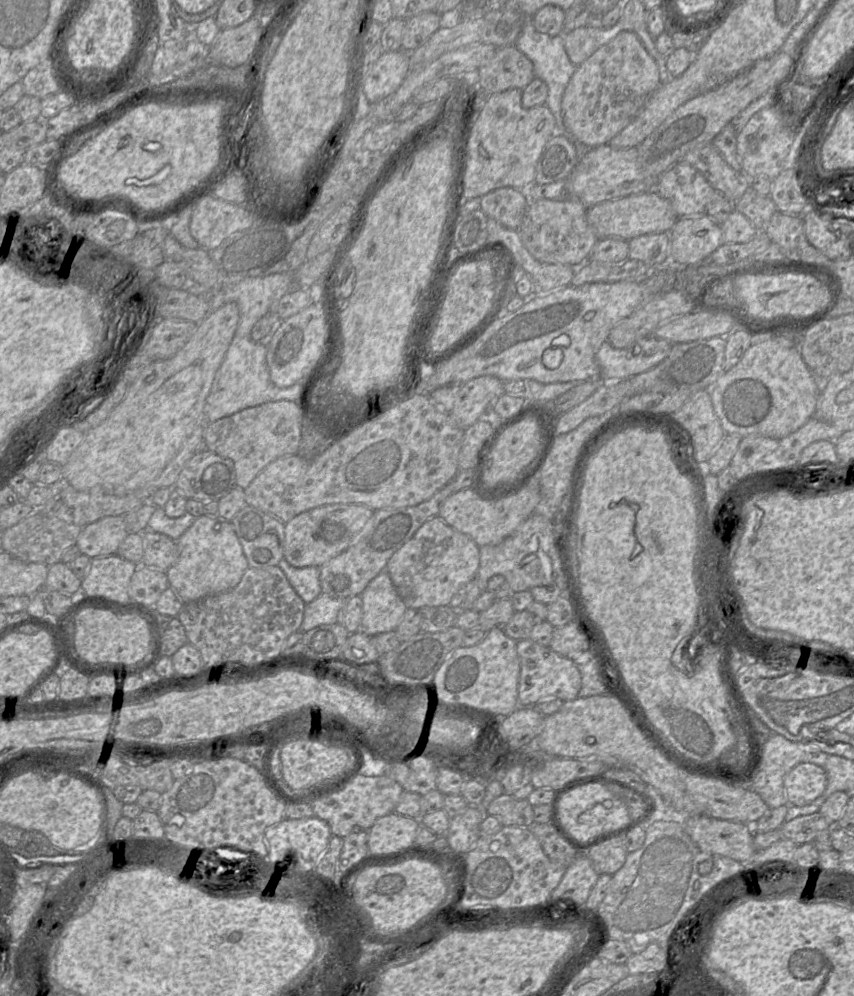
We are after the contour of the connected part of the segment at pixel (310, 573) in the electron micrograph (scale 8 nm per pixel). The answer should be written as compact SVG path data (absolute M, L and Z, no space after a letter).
M284 558L279 561L278 566L305 604L310 603L322 593L319 567L296 568L290 565Z

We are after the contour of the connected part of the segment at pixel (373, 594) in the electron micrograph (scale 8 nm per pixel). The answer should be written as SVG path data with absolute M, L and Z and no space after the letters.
M386 570L372 579L360 595L363 601L361 628L368 636L396 630L407 606Z

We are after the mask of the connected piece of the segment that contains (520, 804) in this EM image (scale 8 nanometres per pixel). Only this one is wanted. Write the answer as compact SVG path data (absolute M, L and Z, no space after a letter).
M503 793L495 798L486 808L486 815L496 817L503 826L530 827L534 823L533 806L525 800L518 800L512 794Z

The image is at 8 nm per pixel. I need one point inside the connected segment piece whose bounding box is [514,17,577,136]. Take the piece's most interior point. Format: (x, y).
(551, 63)

